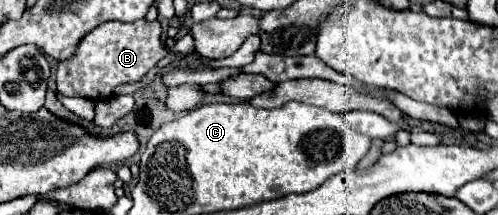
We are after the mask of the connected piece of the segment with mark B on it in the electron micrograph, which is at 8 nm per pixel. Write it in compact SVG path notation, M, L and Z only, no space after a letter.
M142 18L130 24L124 22L100 24L90 32L90 36L84 36L72 60L58 64L56 70L58 92L90 100L108 100L114 94L116 86L140 82L164 56L170 54L160 42L160 34L162 28L158 20L146 22Z

